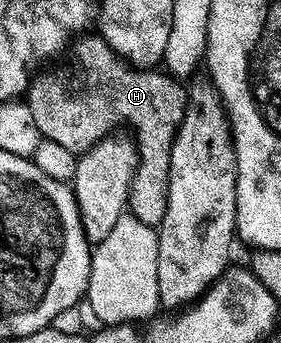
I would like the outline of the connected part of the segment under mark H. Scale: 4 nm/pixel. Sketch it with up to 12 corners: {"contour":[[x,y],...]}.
{"contour":[[100,35],[24,94],[39,138],[81,155],[131,125],[128,213],[162,224],[187,90]]}

